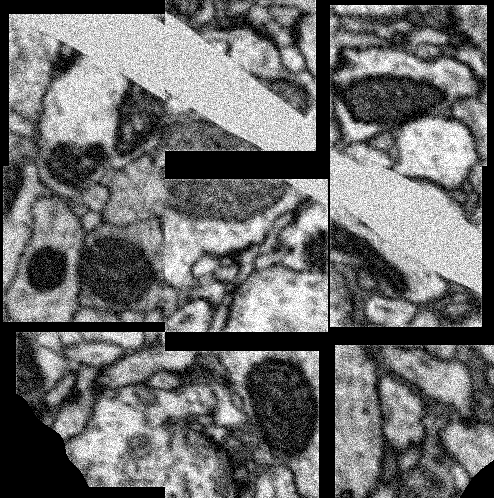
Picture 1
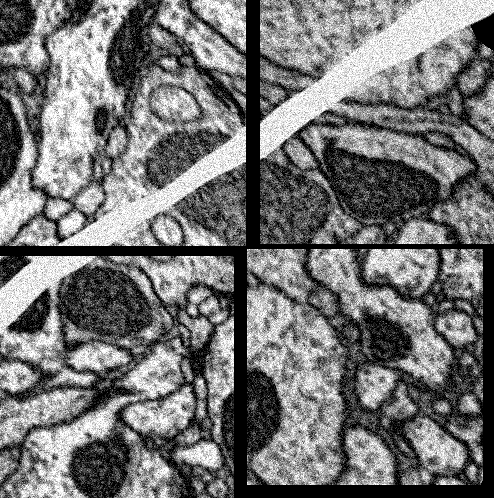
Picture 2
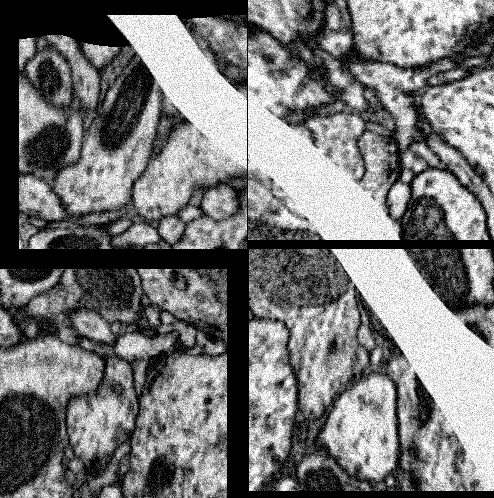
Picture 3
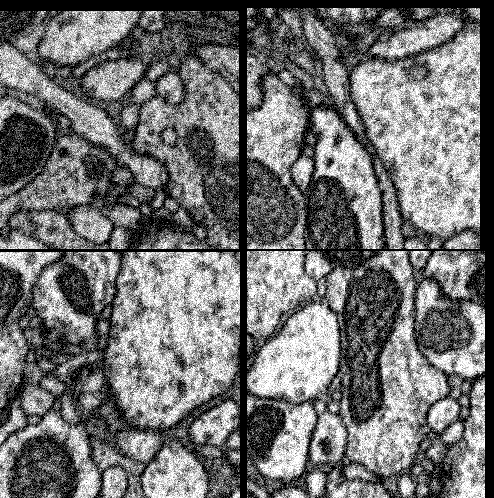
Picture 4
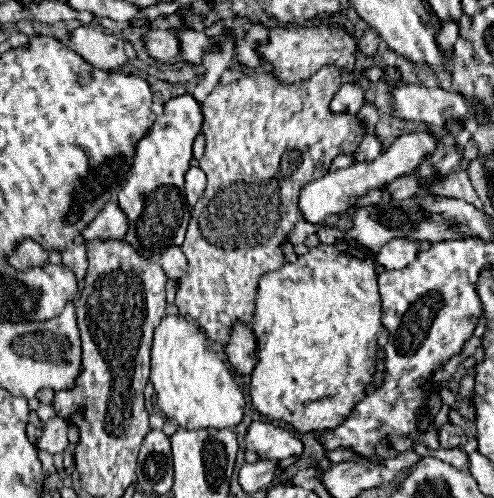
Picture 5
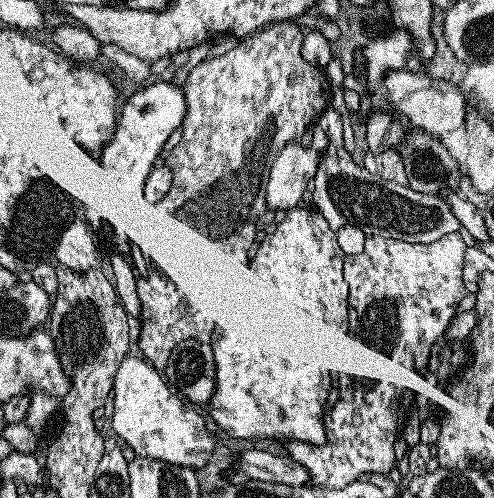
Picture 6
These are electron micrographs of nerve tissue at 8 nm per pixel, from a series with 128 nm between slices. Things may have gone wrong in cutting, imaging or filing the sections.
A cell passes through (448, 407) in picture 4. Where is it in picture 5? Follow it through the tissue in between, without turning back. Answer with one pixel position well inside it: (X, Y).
(55, 441)

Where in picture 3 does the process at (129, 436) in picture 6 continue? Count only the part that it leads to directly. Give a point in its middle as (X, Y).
(361, 439)

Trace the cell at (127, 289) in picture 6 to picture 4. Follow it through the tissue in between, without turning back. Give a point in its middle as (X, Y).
(316, 266)

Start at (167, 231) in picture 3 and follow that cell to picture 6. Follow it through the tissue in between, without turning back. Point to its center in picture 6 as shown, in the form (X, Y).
(403, 216)

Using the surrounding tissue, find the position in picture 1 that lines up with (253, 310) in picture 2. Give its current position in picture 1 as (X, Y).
(258, 290)

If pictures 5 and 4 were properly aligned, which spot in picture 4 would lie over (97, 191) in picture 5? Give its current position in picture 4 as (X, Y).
(393, 189)

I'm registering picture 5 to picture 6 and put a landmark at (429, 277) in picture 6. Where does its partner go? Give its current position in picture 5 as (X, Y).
(471, 293)

